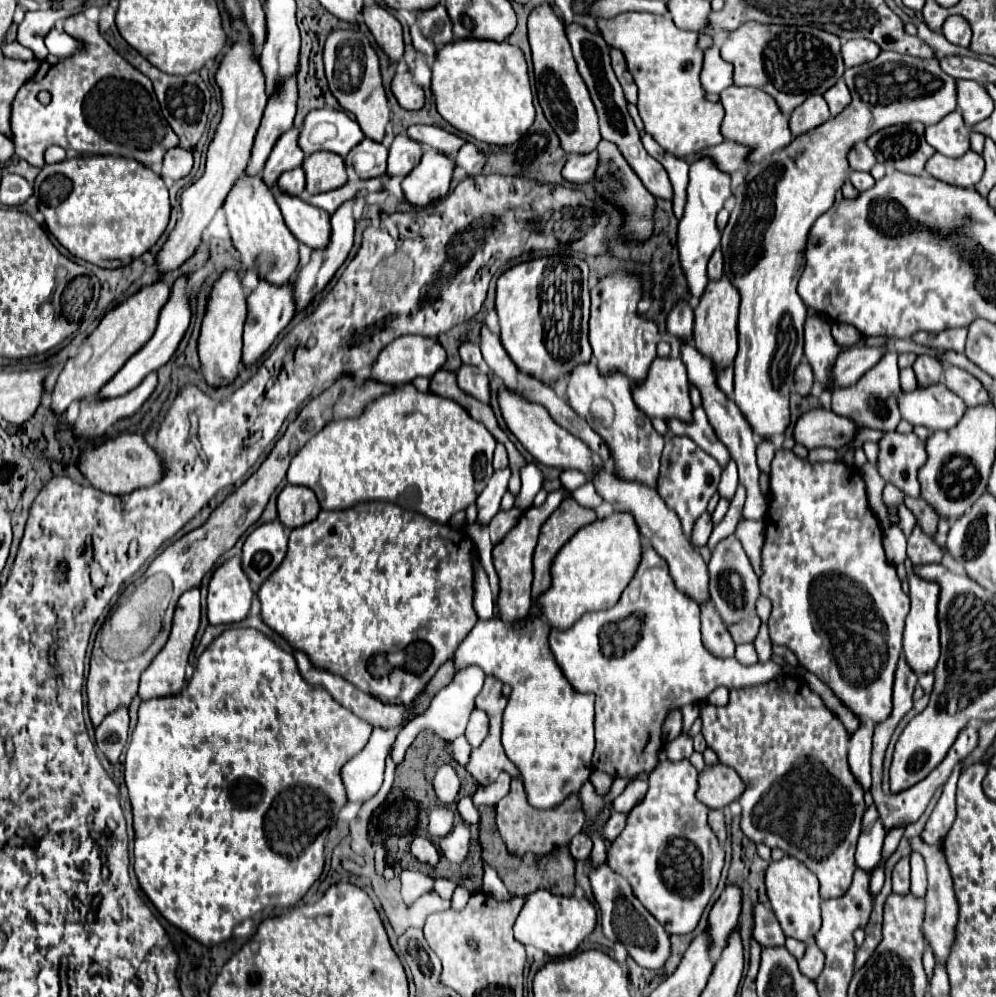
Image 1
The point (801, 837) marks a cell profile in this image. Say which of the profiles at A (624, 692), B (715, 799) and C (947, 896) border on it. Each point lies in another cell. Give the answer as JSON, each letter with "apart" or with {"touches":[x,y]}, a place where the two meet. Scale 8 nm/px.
{"A":{"touches":[737,688]},"B":{"touches":[736,774]},"C":"apart"}

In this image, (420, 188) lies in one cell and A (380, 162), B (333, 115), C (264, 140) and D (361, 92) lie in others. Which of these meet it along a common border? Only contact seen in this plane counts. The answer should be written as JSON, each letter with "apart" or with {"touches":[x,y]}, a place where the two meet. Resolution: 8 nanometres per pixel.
{"A":"apart","B":"apart","C":"apart","D":"apart"}

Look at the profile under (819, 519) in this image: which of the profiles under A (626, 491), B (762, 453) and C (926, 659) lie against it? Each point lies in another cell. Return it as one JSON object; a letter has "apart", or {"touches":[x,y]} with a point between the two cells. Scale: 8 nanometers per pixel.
{"A":"apart","B":{"touches":[771,461]},"C":{"touches":[904,623]}}

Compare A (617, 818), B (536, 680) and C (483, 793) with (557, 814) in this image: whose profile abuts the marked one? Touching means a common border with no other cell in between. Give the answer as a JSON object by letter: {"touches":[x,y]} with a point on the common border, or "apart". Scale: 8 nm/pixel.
{"A":"apart","B":{"touches":[545,809]},"C":{"touches":[501,798]}}

